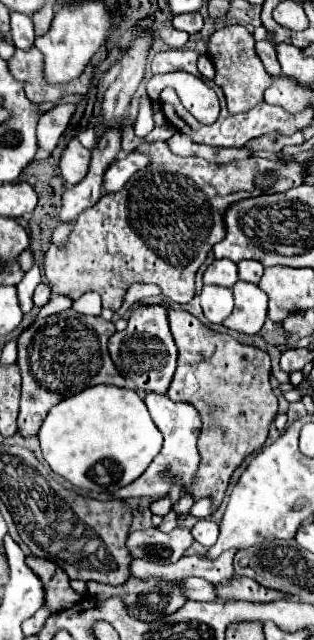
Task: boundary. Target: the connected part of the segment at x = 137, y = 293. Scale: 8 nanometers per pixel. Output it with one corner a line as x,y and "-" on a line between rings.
131,285
129,289
127,289
127,293
125,293
125,301
123,301
123,305
121,305
121,309
117,311
117,315
119,317
125,317
125,313
129,311
129,307
133,305
133,303
139,303
143,297
153,297
153,295
159,295
161,291
159,291
159,287
155,287
155,285

